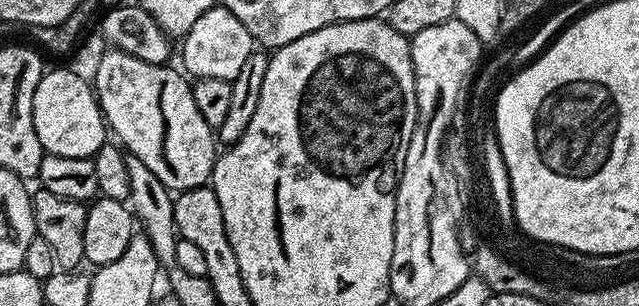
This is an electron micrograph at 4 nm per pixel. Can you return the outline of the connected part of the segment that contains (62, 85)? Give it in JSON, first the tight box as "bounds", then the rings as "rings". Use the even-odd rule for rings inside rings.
{"bounds":[33,67,109,158],"rings":[[[59,67],[56,71],[44,70],[41,81],[33,93],[33,129],[37,133],[37,141],[41,141],[44,152],[57,157],[85,157],[92,158],[108,142],[109,128],[104,122],[103,111],[96,98],[92,84],[87,83],[75,71],[66,71]]]}

